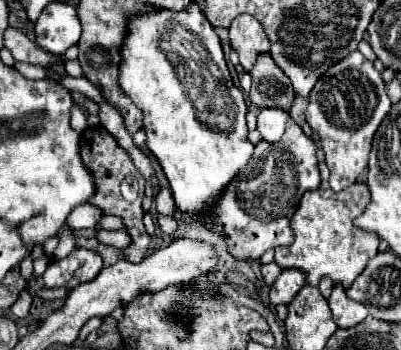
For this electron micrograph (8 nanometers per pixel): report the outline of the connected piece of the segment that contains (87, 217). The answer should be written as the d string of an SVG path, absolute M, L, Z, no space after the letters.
M81 203L81 205L77 205L77 207L69 213L67 225L69 225L71 229L85 229L85 227L95 229L97 223L99 223L99 219L101 219L101 211L97 211L97 207L93 207L93 205L89 205L89 203Z

